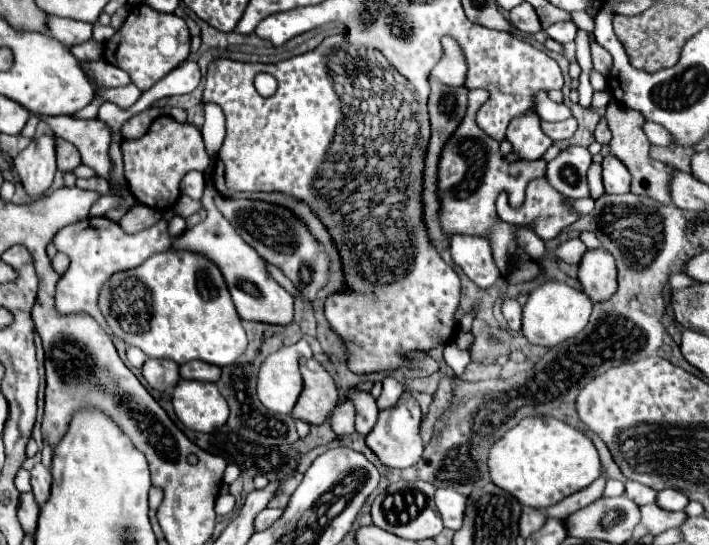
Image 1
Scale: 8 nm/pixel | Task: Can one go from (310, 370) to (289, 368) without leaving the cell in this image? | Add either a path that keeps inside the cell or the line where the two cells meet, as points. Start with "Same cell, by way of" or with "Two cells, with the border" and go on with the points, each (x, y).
Two cells, with the border (291, 414), (303, 389), (303, 377), (300, 373), (299, 362), (301, 361), (302, 357), (311, 357), (312, 355)

